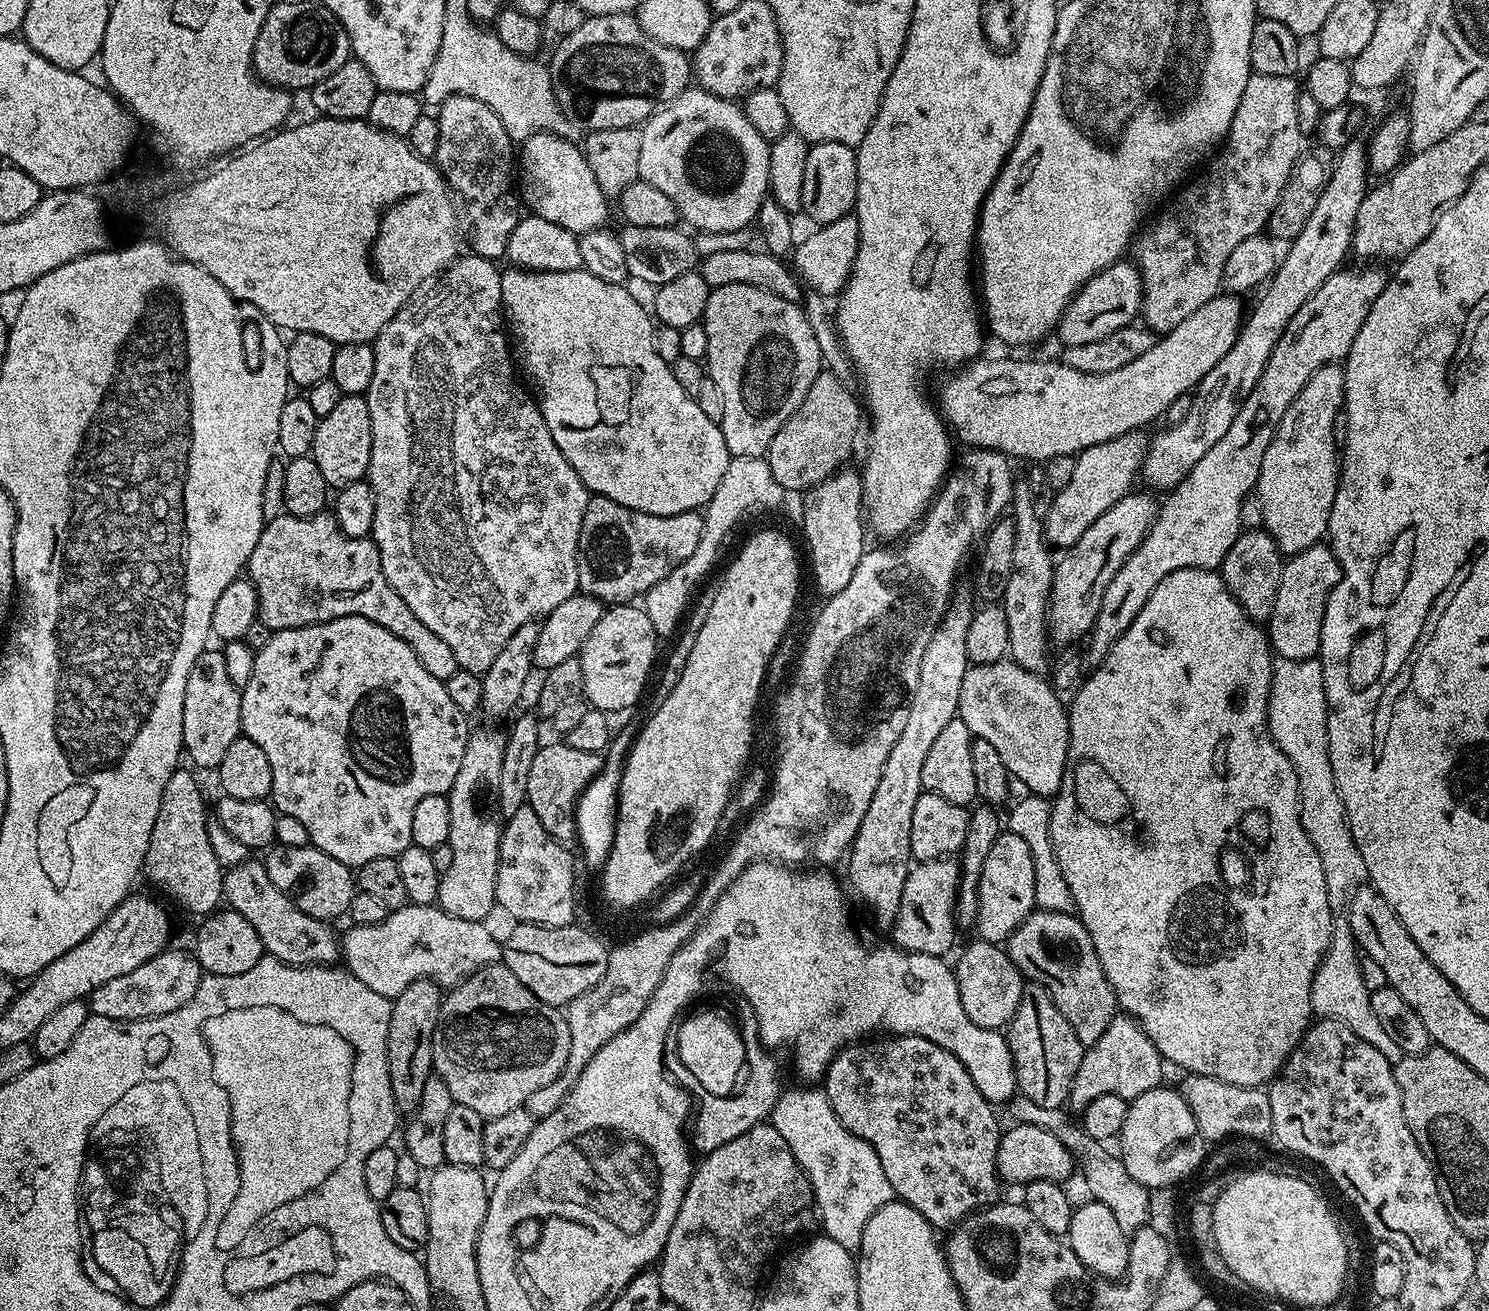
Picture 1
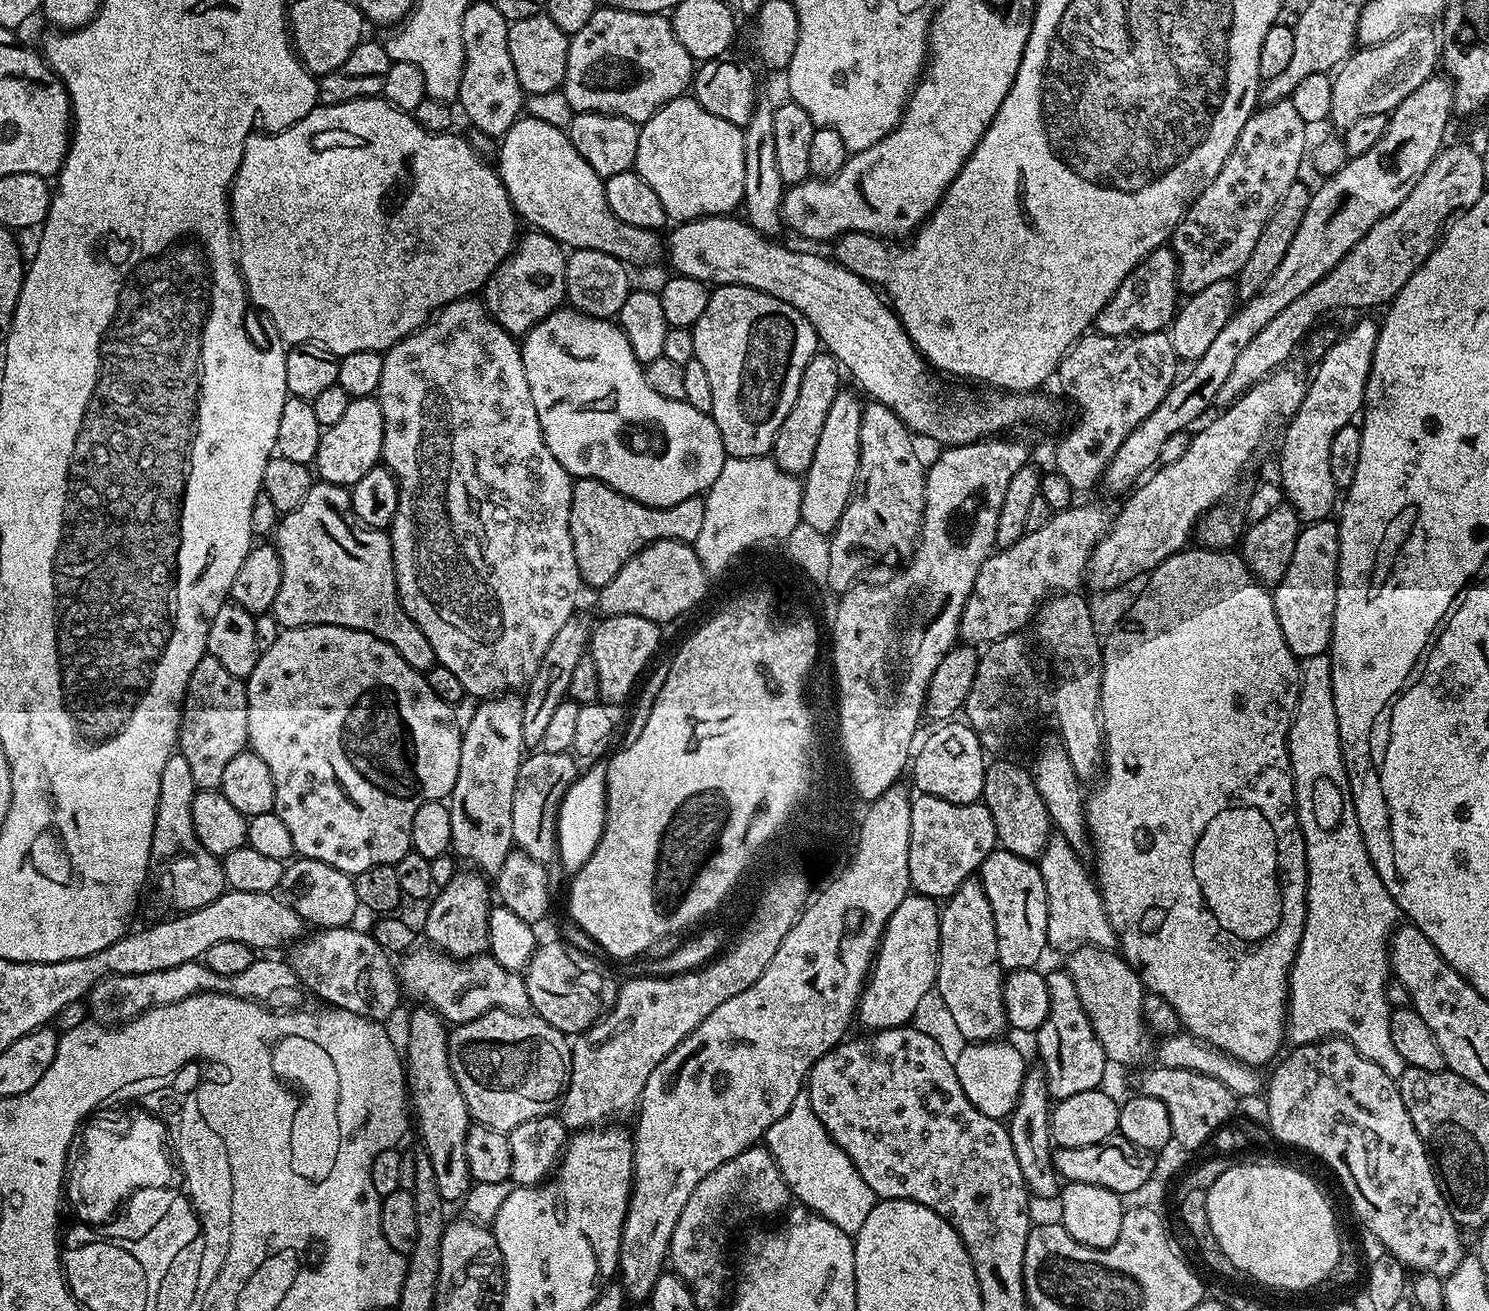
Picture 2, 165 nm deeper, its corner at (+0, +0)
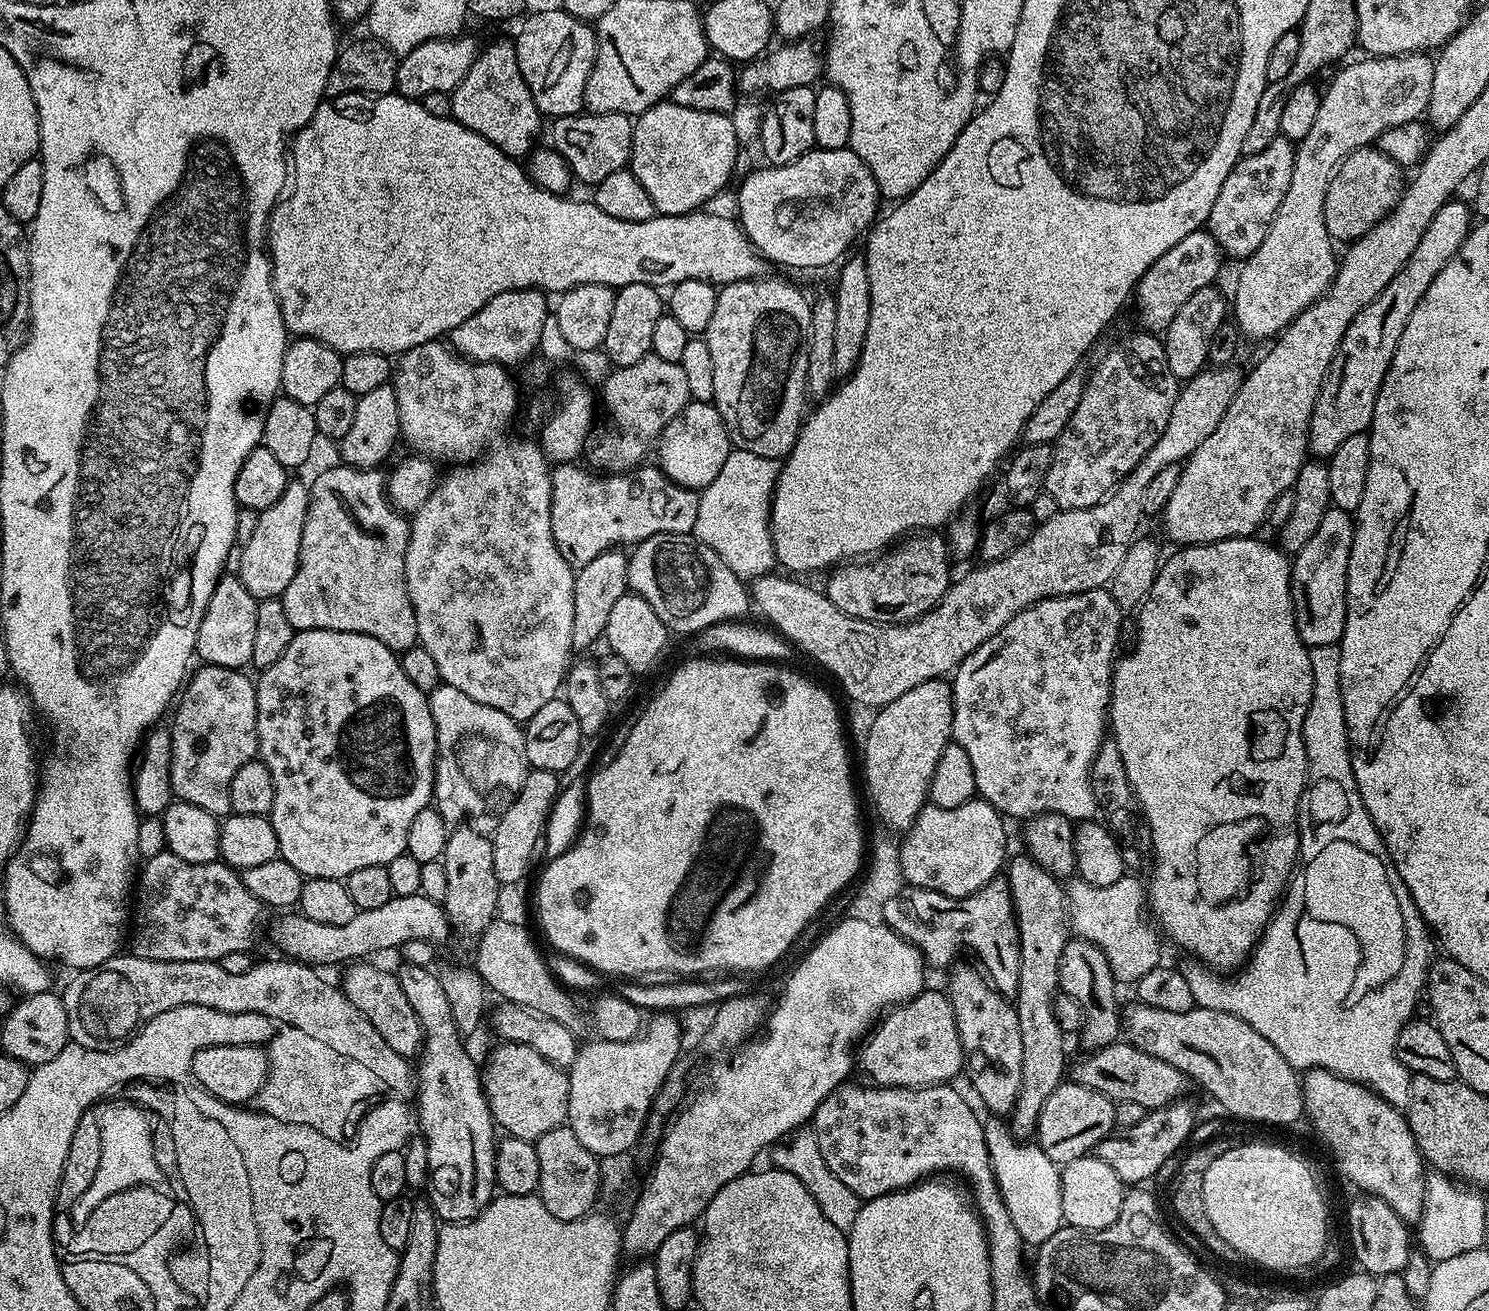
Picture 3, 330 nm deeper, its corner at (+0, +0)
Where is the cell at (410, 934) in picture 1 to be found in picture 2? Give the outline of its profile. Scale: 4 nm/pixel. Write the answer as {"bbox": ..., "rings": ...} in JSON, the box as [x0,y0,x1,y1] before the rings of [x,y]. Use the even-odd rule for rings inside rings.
{"bbox":[398,946,528,1025],"rings":[[[416,946],[398,964],[398,979],[401,989],[408,992],[421,1005],[430,1007],[444,1017],[449,1025],[465,1024],[495,1008],[507,1012],[527,1013],[528,991],[520,972],[506,970],[490,954],[469,956],[467,960],[457,960],[455,956],[445,956],[431,947]]]}

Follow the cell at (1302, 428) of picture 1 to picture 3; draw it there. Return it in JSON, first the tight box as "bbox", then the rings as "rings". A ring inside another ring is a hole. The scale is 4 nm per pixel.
{"bbox":[1308,198,1470,458],"rings":[[[1453,198],[1434,214],[1426,234],[1422,234],[1422,242],[1414,246],[1414,254],[1386,282],[1382,294],[1370,302],[1370,306],[1363,308],[1352,319],[1350,326],[1346,326],[1346,334],[1342,334],[1342,342],[1334,354],[1328,367],[1328,373],[1320,387],[1318,398],[1314,402],[1314,410],[1308,427],[1308,451],[1313,457],[1327,458],[1350,438],[1350,434],[1368,432],[1372,427],[1374,402],[1378,398],[1378,390],[1384,381],[1386,370],[1394,358],[1394,350],[1398,346],[1398,338],[1402,338],[1402,330],[1406,330],[1406,322],[1410,322],[1410,314],[1414,314],[1414,306],[1426,294],[1430,282],[1454,258],[1454,254],[1468,237],[1470,208]]]}

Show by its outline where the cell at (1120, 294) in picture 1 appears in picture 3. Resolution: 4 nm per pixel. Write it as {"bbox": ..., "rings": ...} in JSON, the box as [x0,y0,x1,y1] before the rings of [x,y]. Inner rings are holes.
{"bbox":[1134,230,1222,334],"rings":[[[1207,230],[1191,232],[1178,242],[1178,246],[1170,246],[1150,270],[1141,278],[1134,289],[1134,300],[1140,303],[1136,316],[1140,319],[1141,329],[1152,334],[1163,334],[1168,331],[1170,322],[1174,322],[1174,314],[1182,310],[1182,305],[1198,290],[1209,287],[1212,280],[1220,272],[1222,253],[1218,242]]]}

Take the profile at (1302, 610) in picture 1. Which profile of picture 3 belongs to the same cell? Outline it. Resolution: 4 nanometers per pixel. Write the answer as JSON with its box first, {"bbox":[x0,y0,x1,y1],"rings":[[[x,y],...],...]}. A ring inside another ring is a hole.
{"bbox":[1291,506,1354,648],"rings":[[[1329,506],[1310,542],[1291,561],[1294,622],[1302,642],[1309,648],[1339,645],[1346,626],[1346,578],[1354,520],[1349,513]]]}

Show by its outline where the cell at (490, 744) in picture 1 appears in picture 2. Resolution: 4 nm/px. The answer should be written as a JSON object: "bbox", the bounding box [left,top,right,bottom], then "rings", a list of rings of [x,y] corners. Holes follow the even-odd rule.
{"bbox":[422,870,494,960],"rings":[[[476,870],[457,871],[456,876],[454,878],[450,878],[450,882],[446,885],[446,887],[439,889],[439,891],[437,891],[435,895],[433,895],[430,903],[427,905],[427,908],[428,907],[429,908],[428,908],[428,913],[426,913],[424,916],[424,932],[422,928],[423,939],[425,936],[425,938],[428,939],[425,941],[427,941],[427,943],[431,945],[431,947],[443,952],[445,956],[455,956],[457,960],[467,960],[469,956],[481,955],[481,953],[483,953],[485,949],[487,949],[488,947],[488,914],[490,909],[493,907],[494,896],[493,893],[490,891],[489,881],[487,884],[487,882],[484,881],[483,879],[487,880],[483,875],[481,875],[479,871]]]}

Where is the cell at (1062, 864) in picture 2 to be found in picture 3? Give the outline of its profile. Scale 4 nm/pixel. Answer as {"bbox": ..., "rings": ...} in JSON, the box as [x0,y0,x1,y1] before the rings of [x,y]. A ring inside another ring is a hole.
{"bbox":[1066,874,1162,986],"rings":[[[1125,874],[1110,886],[1091,885],[1079,878],[1069,879],[1066,884],[1071,931],[1079,939],[1094,942],[1094,946],[1098,946],[1102,954],[1106,954],[1117,985],[1120,986],[1134,986],[1142,978],[1142,974],[1150,974],[1150,970],[1161,967],[1162,964],[1161,933],[1146,919],[1145,885],[1141,881],[1139,884],[1131,875]]]}

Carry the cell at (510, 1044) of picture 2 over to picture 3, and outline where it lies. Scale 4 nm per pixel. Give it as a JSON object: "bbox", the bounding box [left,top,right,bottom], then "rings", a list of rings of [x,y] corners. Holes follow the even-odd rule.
{"bbox":[482,1042,568,1141],"rings":[[[507,1042],[497,1043],[496,1053],[492,1061],[482,1068],[482,1083],[484,1085],[484,1097],[492,1111],[493,1121],[507,1135],[517,1136],[523,1140],[535,1141],[546,1130],[554,1130],[561,1127],[568,1119],[568,1074],[567,1071],[554,1066],[538,1050],[530,1050],[525,1044],[509,1044]]]}

